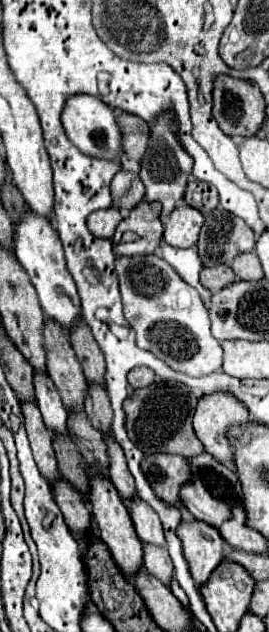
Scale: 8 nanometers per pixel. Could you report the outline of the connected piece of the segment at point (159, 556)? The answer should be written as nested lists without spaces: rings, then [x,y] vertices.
[[[143,544],[143,552],[145,552],[143,562],[147,572],[169,588],[173,580],[173,562],[169,560],[169,552],[165,552],[165,548],[157,548],[151,544]]]

